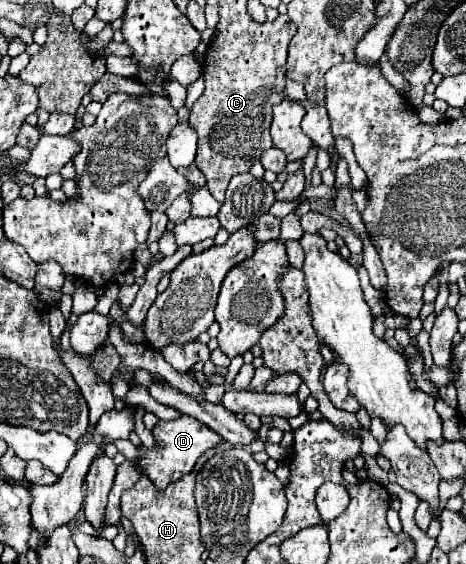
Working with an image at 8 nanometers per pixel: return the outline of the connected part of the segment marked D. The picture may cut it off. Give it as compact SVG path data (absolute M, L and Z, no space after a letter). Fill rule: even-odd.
M181 415L179 419L173 419L173 421L159 421L153 429L153 435L155 435L157 445L153 449L141 447L143 457L137 463L143 467L143 473L153 481L153 485L157 489L165 489L169 483L179 481L183 475L189 475L193 471L197 459L207 449L223 443L221 435L215 435L215 431L211 431L205 423L201 423L189 415ZM159 443L163 443L163 447Z

